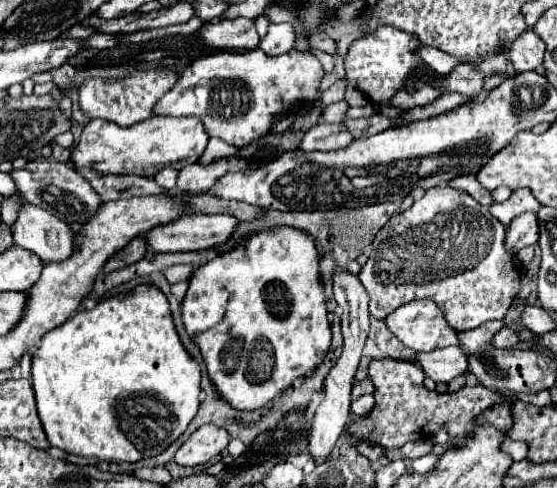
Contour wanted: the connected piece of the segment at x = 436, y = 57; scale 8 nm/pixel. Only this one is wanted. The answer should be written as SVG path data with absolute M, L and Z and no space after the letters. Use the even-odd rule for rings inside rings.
M417 47L417 49L415 49L415 55L419 55L419 57L421 57L435 73L439 73L439 75L449 73L455 65L461 63L461 61L457 61L457 59L451 59L451 55L445 55L443 51L433 49L433 47Z

